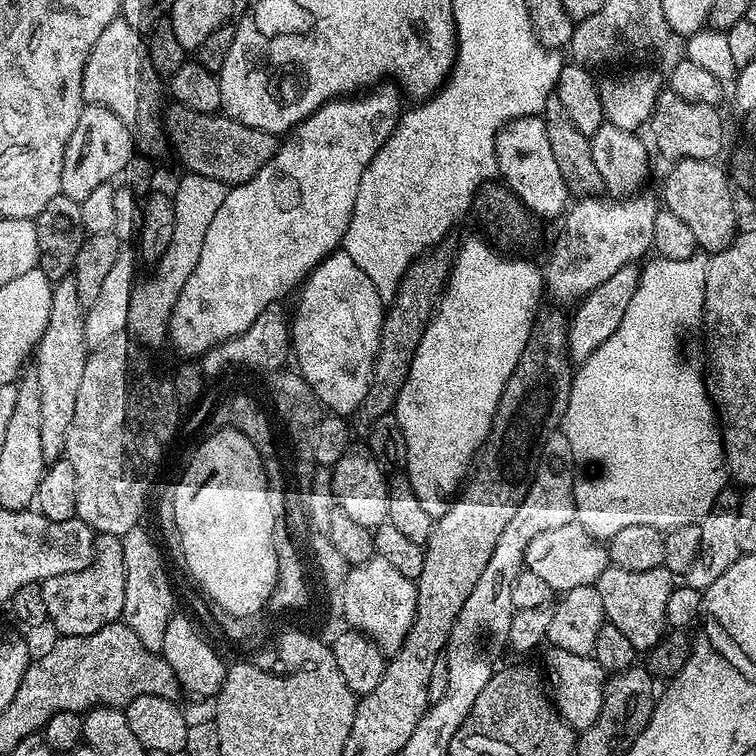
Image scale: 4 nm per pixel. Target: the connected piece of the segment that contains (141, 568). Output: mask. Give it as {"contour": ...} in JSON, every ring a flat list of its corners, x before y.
{"contour":[[137,526,124,534,120,545,126,570,126,598,124,599,124,615,122,622,138,634,142,646,146,650,158,652,162,650,162,641,166,638,166,622,174,614,172,608,176,604,176,596,172,593,172,584,168,581,168,572,164,569,164,556,158,545,152,541,150,533,144,526]]}

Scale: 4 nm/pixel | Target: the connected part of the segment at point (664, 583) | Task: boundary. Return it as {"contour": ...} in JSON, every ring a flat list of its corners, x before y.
{"contour":[[609,566,602,570,597,578,596,589,602,597,602,610,605,621,622,630,623,636,637,650,647,654,656,643,666,635,668,619,666,618,666,602,670,599,674,587,674,576,666,567,654,570,631,572]]}

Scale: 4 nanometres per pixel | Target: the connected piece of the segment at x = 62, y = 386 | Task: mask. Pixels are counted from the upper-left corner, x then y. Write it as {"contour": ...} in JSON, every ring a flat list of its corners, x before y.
{"contour":[[72,275,55,281,50,298,50,318,46,330,36,344,34,371,38,378,40,395,40,440,45,461,59,460,64,456,66,430,74,419,74,406,78,402,78,385,82,382,84,363,90,351,84,341,84,307,78,302,78,286,74,286]]}

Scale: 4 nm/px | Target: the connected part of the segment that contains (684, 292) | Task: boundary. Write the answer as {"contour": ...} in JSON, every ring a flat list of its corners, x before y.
{"contour":[[697,254,690,258,662,258,656,256,649,259,648,265,643,265,640,268,640,281,638,286,634,290,634,298,630,298,630,306,626,306,626,314,622,318,622,322,618,322,618,330,614,330,614,334,610,334,610,338,606,338,606,342,602,342,602,346,598,346,598,350,594,350,594,354,590,354,590,358,583,361,575,369,572,378,572,389,570,390,570,398,568,399,568,405,564,411,564,418,562,421,562,430,566,434,566,442,570,442,570,450,572,451,572,457,576,463,576,477,574,478,574,502,576,503,576,520,580,523,591,536,596,537,601,542,607,542,611,540,614,534,618,534,618,530,626,530,626,526,654,526,661,530,671,530,674,528,686,526,687,524,699,524,703,520,706,514,710,514,710,510,716,505,716,499,718,494,726,486,726,465,724,463,724,437,722,435,721,425,718,423,718,412,712,402,712,397,708,391,708,385,706,383,706,376,703,371,700,372,692,364,680,364,680,356,676,353,676,335,679,332,687,330,691,324,699,325,704,319,704,291,706,290,706,270,708,269,709,257,704,254]]}

